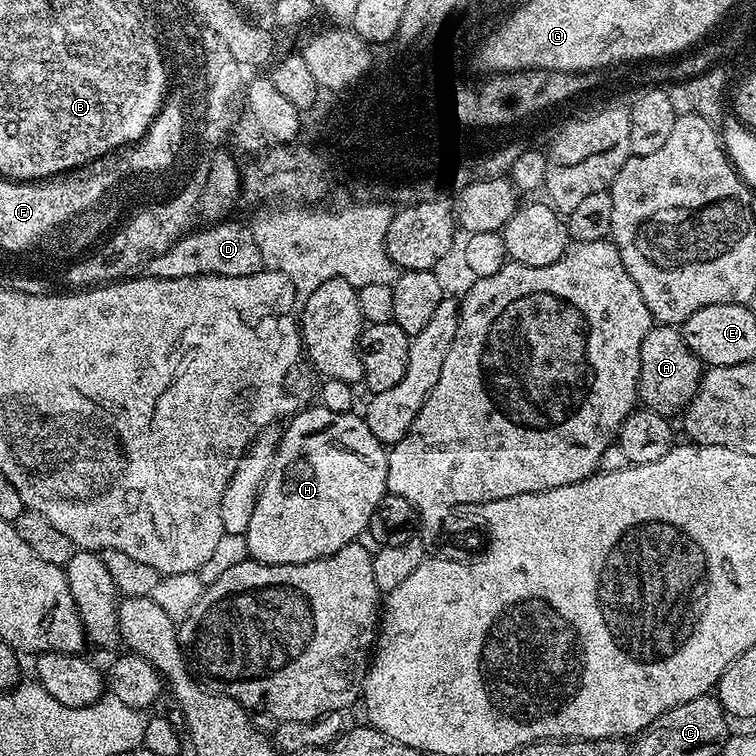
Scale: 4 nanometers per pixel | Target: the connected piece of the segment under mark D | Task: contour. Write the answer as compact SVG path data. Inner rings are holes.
M221 219L212 222L209 228L201 232L189 231L175 240L160 256L150 258L144 263L142 272L146 276L159 276L162 280L186 278L187 276L252 276L264 268L262 250L258 250L258 242L254 238L251 227L247 223L235 224L232 220Z

